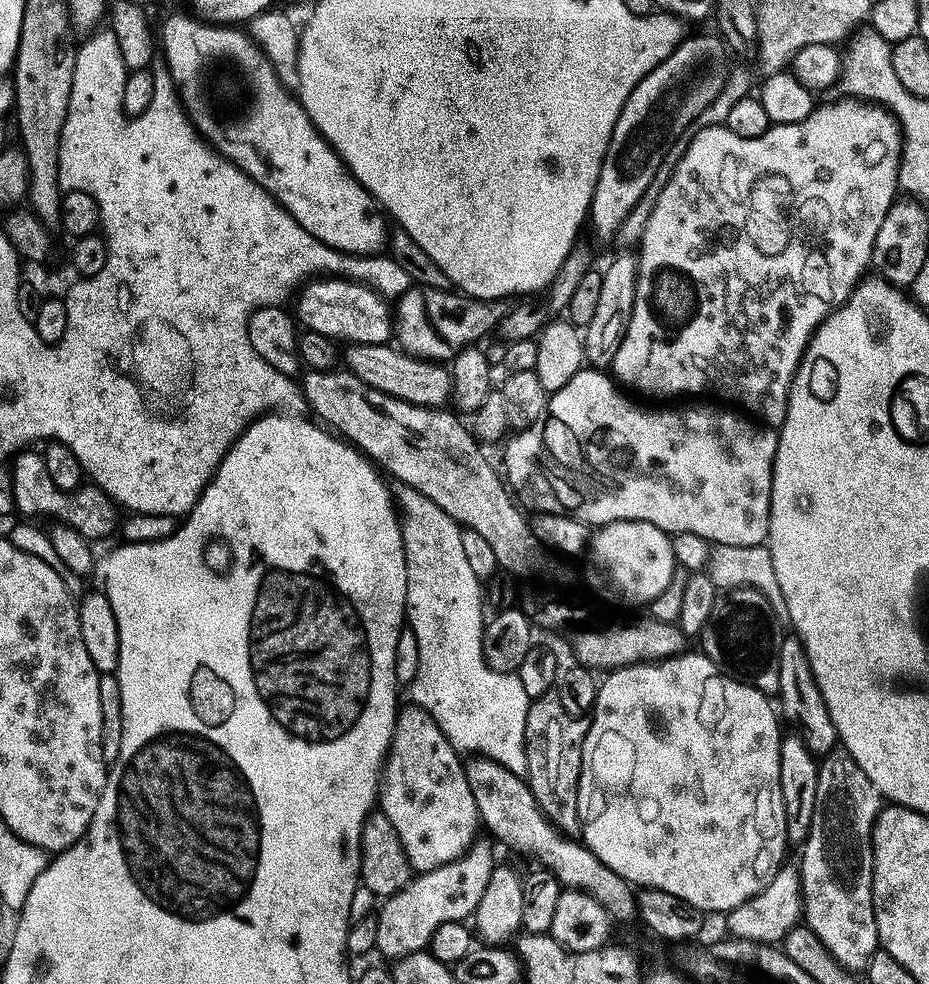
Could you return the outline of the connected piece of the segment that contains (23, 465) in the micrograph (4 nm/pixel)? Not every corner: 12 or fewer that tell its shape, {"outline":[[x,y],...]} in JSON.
{"outline":[[24,450],[10,471],[17,513],[53,516],[96,542],[95,486],[64,492],[43,455]]}

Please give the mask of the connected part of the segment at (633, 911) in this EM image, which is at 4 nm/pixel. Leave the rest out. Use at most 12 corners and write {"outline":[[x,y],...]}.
{"outline":[[485,756],[466,767],[480,819],[603,904],[637,919],[633,885],[542,814],[525,777]]}

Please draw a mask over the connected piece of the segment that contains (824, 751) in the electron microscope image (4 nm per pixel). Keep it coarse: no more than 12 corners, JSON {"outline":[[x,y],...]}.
{"outline":[[785,637],[778,700],[815,757],[839,736],[799,637]]}

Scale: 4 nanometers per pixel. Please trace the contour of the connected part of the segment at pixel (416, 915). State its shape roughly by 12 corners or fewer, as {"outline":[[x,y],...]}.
{"outline":[[487,839],[417,875],[378,912],[375,951],[425,951],[471,921],[498,865]]}

